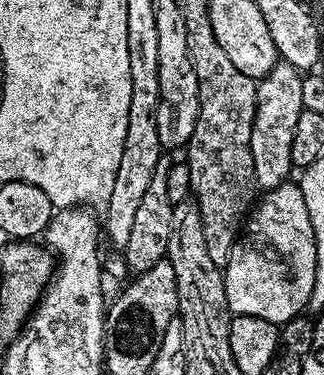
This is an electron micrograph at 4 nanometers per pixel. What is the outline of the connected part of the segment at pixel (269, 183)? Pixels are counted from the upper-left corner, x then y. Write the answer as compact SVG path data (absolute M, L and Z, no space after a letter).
M282 60L263 78L258 79L255 88L255 123L251 133L253 172L255 185L260 191L273 190L292 177L293 132L297 119L304 110L301 104L303 74L297 68Z

